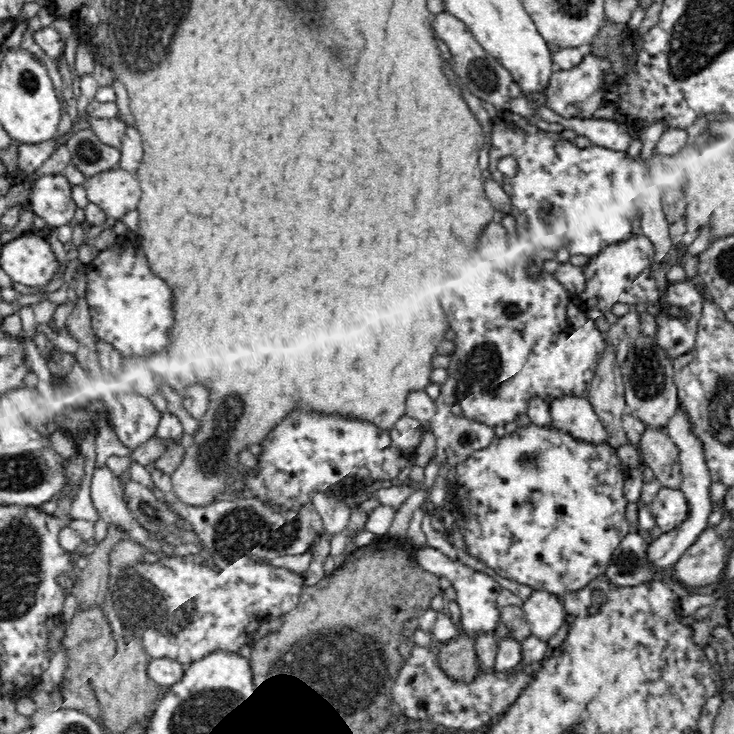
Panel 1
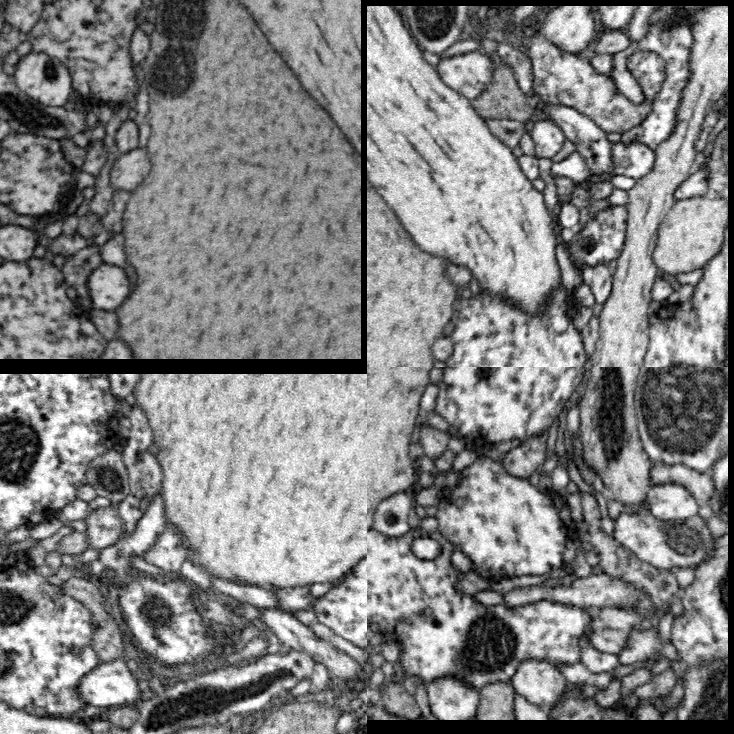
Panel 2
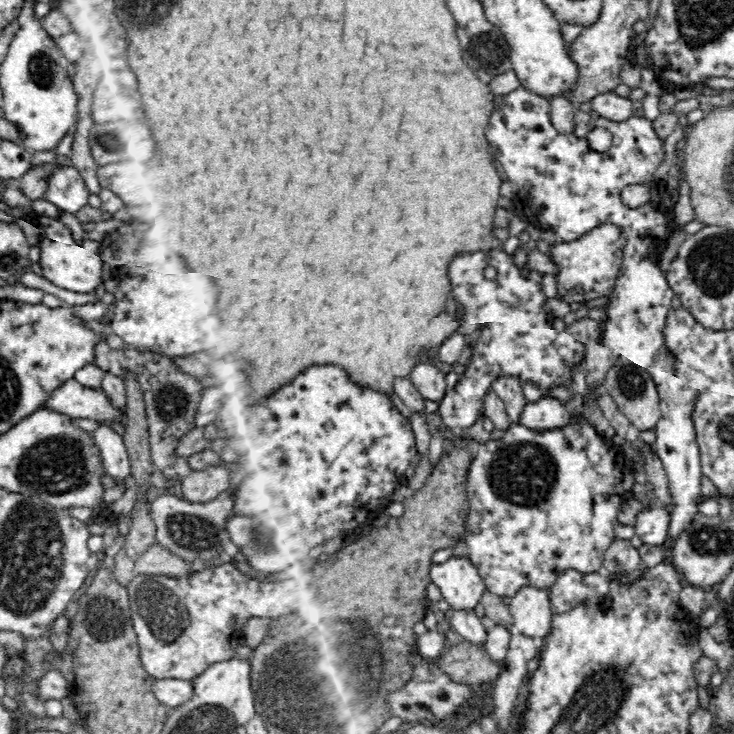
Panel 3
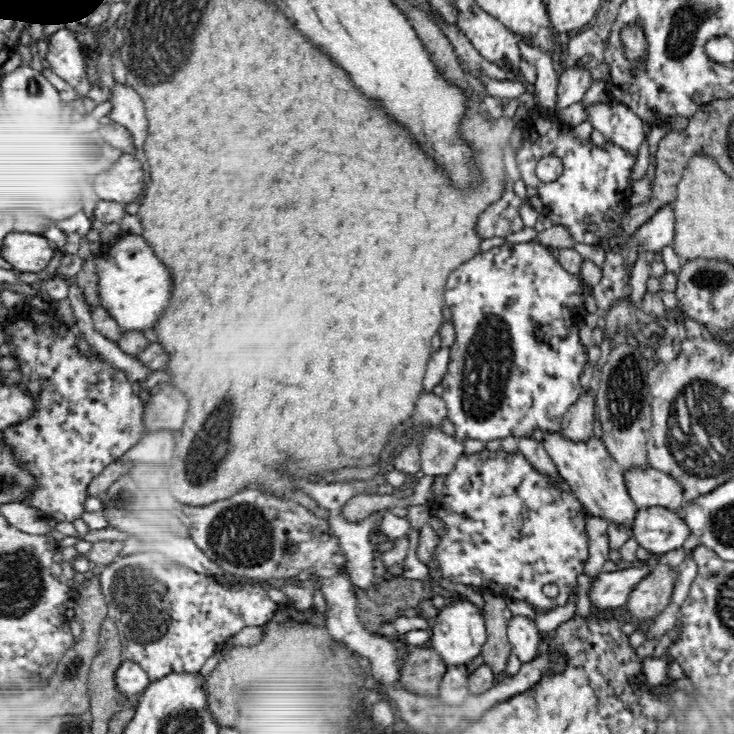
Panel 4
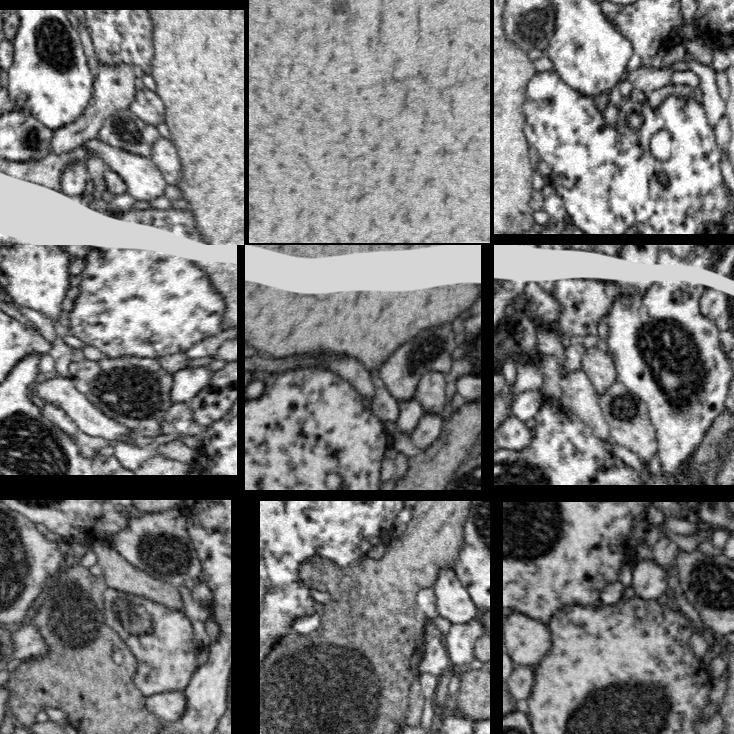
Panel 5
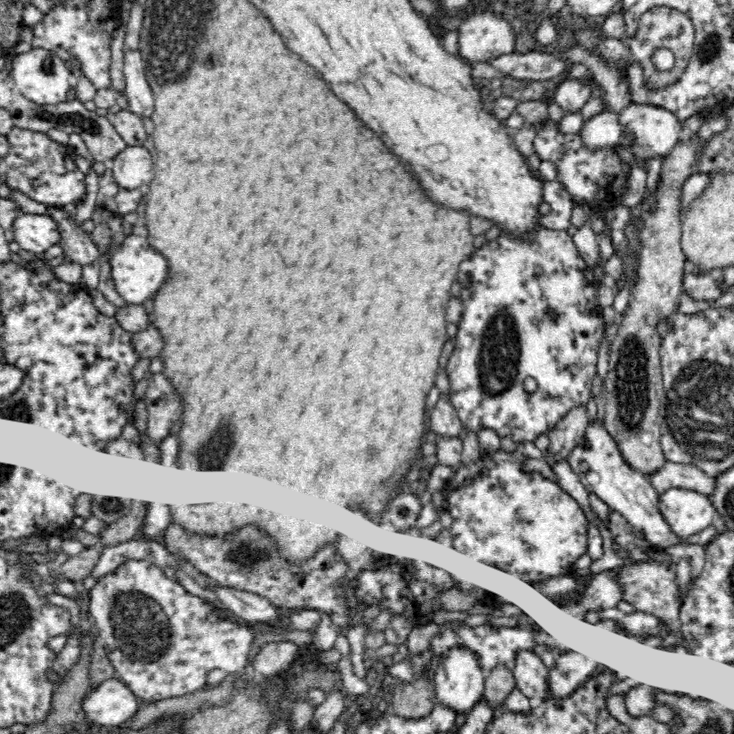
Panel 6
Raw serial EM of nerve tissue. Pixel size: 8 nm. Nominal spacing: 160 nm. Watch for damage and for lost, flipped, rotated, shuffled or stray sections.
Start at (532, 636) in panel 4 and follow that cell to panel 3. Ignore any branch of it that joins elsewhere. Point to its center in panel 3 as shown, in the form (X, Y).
(531, 613)

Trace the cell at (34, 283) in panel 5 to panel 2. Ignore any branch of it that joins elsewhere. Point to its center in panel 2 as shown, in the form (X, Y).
(17, 243)

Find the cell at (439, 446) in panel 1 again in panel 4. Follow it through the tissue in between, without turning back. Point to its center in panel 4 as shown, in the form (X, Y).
(440, 452)

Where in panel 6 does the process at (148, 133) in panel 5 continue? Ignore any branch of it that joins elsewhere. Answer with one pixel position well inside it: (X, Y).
(104, 144)

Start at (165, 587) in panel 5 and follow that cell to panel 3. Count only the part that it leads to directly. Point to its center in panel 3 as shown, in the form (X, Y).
(158, 560)

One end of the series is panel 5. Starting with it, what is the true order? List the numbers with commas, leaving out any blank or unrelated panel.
5, 3, 1, 4, 6, 2

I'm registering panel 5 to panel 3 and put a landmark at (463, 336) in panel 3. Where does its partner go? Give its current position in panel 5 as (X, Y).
(442, 351)

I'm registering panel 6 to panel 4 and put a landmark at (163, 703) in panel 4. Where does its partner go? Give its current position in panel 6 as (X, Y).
(161, 727)

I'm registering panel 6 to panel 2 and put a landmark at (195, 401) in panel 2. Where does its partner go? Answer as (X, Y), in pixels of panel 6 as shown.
(205, 378)

